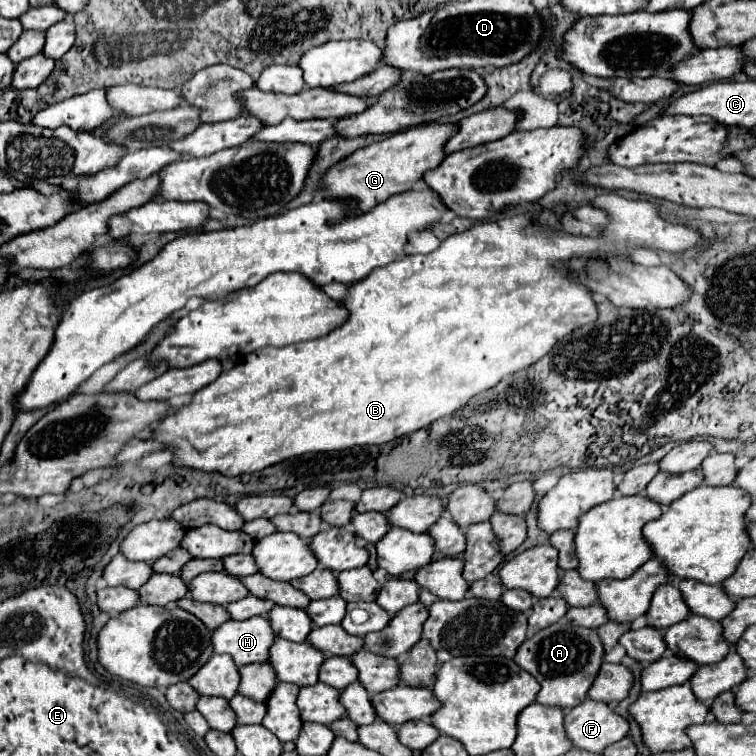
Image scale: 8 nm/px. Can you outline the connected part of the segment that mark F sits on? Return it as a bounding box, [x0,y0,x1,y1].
[564,699,628,753]

